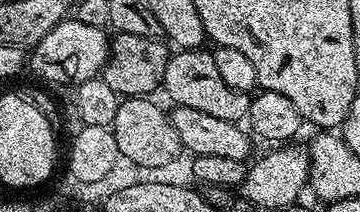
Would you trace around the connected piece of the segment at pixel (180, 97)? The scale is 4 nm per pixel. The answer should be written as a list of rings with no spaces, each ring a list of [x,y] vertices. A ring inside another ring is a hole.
[[[207,48],[179,50],[172,53],[167,60],[162,89],[167,90],[167,94],[172,98],[175,106],[198,108],[201,112],[206,112],[208,116],[217,116],[221,120],[230,122],[242,123],[251,107],[252,95],[234,90],[223,79],[223,74],[219,71],[214,56],[207,51]]]

